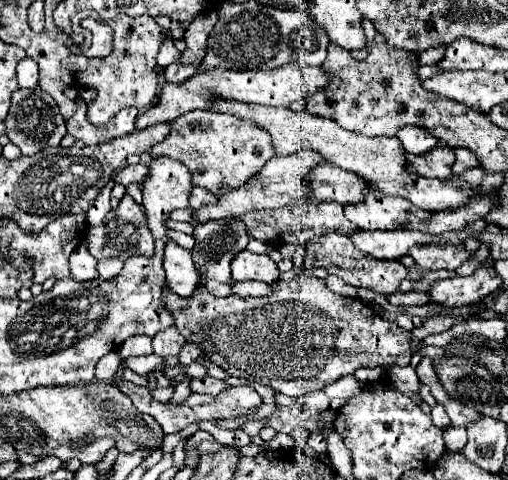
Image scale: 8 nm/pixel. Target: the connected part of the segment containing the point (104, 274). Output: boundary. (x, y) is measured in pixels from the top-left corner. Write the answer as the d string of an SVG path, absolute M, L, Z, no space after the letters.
M121 258L102 259L98 261L97 270L102 279L108 280L121 272L124 263L125 261Z

